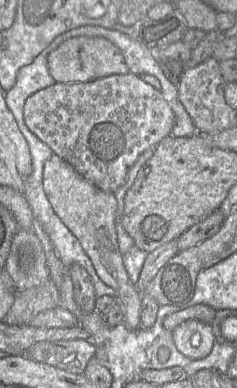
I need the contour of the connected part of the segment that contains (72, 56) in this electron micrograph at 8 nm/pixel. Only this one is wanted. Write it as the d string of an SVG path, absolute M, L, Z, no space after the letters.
M78 36L61 43L48 56L48 70L56 82L88 82L113 74L126 74L129 68L120 49L104 37Z

